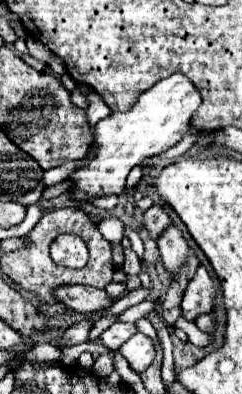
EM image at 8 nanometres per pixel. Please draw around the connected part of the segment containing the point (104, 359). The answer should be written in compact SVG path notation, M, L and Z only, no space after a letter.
M109 354L100 355L92 366L92 370L99 377L108 376L113 369L113 359Z

